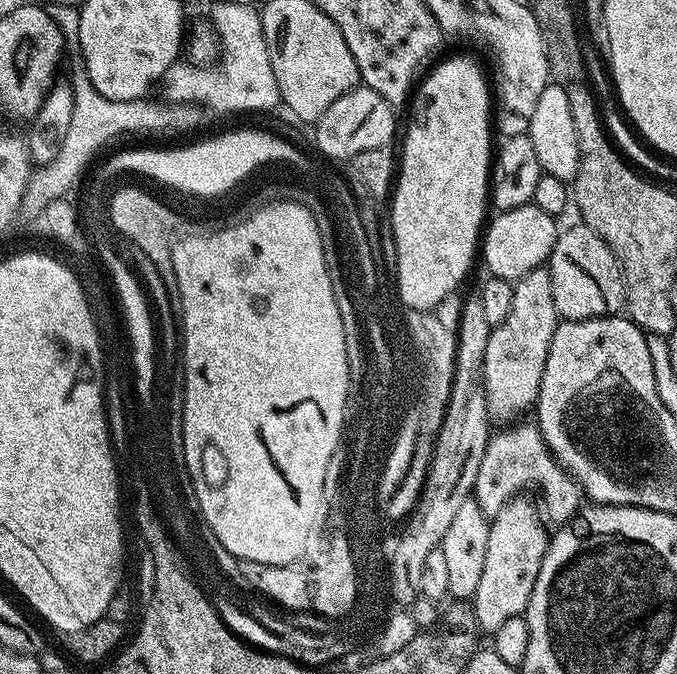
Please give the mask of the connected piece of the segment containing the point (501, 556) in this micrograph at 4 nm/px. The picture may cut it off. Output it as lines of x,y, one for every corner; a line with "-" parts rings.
528,498
511,500
491,521
486,542
486,566
474,597
477,626
481,633
494,634
504,622
528,611
534,582
548,549
549,529
542,519
542,512

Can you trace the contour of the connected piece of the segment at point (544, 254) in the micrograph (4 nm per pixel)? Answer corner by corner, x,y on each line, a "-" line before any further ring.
531,203
493,217
482,236
482,260
484,256
492,276
515,282
535,268
547,265
558,235
557,221
553,216
538,210
538,206

